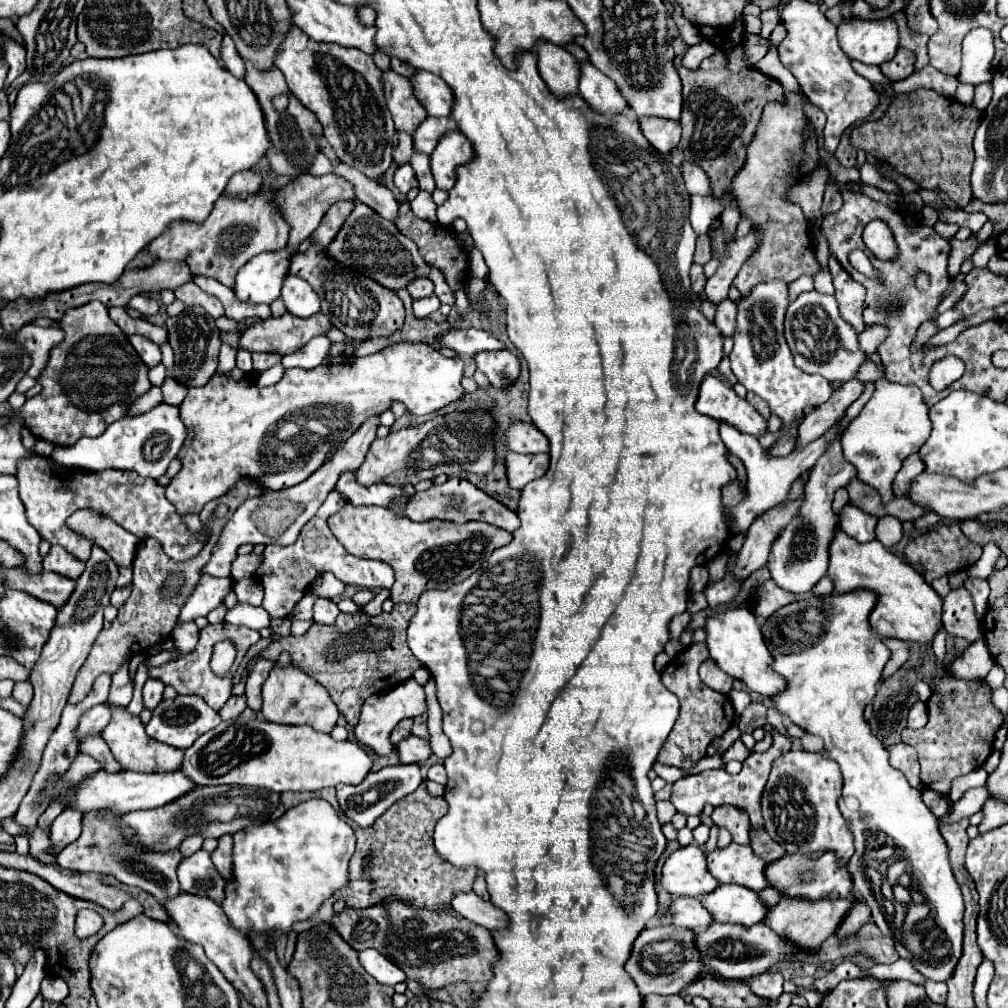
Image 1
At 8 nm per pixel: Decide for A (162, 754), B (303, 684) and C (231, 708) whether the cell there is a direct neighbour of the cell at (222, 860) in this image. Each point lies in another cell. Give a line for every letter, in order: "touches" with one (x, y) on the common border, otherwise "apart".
A: apart
B: apart
C: apart

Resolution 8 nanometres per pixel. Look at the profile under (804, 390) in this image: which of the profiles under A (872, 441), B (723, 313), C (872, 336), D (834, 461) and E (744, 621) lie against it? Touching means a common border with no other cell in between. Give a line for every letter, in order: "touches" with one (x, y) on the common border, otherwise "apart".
A: apart
B: touches (736, 319)
C: apart
D: apart
E: apart

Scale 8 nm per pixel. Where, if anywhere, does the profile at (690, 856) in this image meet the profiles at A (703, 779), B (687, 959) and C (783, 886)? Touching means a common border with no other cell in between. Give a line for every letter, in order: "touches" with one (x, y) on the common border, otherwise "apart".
A: apart
B: apart
C: apart

